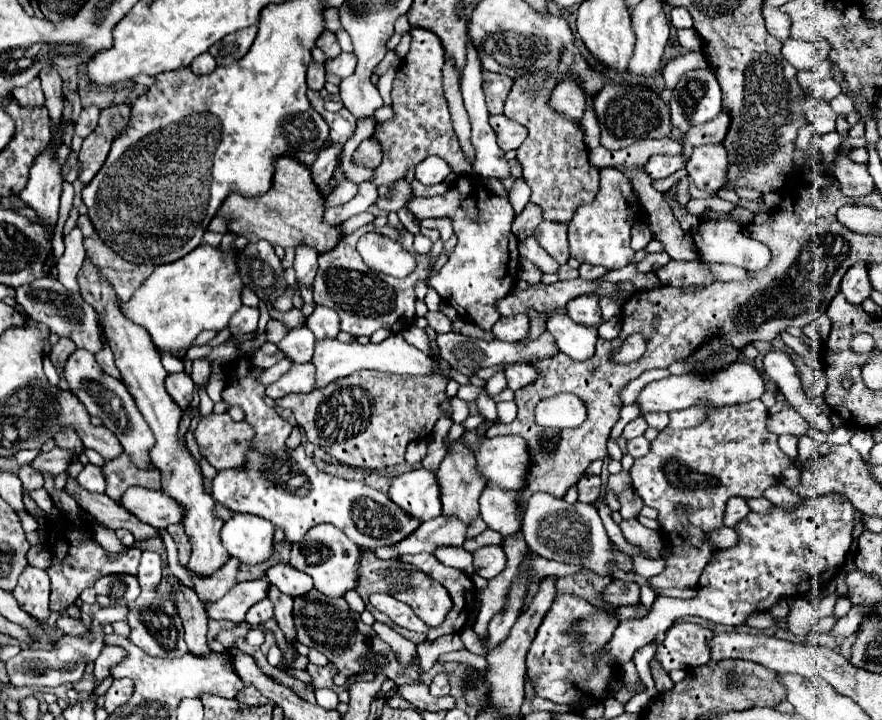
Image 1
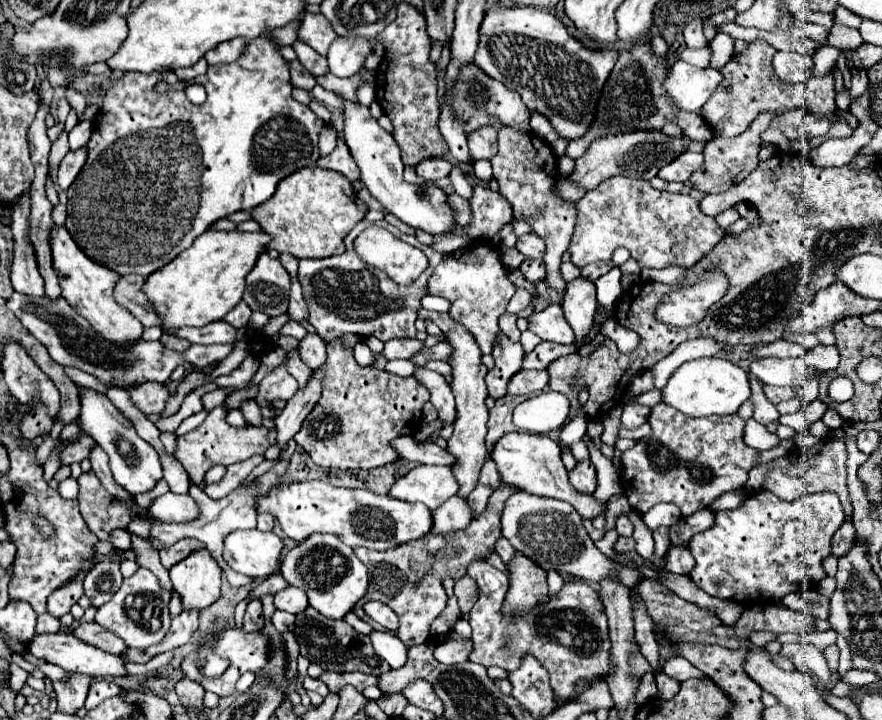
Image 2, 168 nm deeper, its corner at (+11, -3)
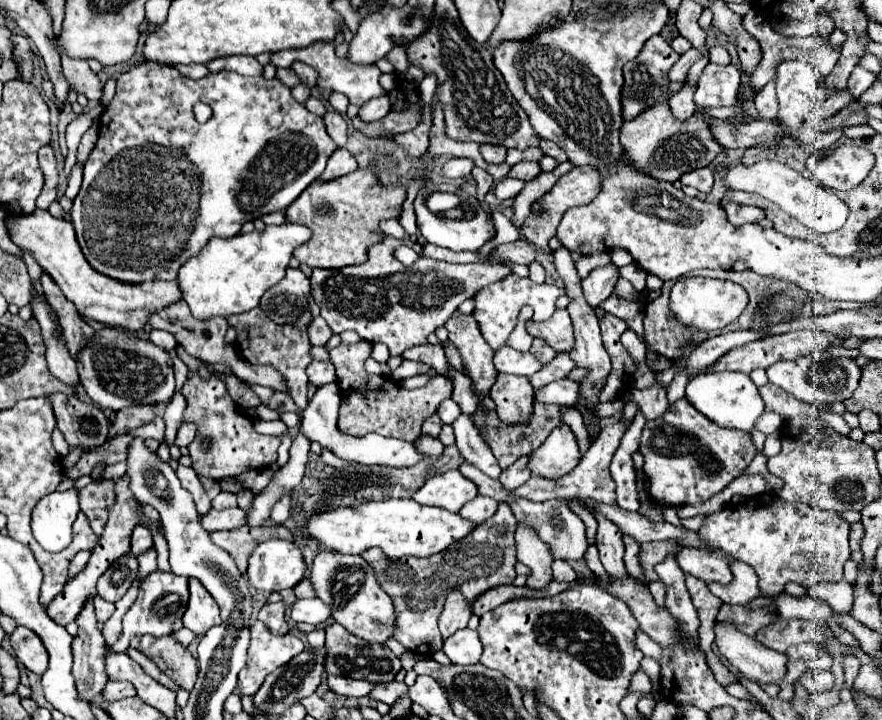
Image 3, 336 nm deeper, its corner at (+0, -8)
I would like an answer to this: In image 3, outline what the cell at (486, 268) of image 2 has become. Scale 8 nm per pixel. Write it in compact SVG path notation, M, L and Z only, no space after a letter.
M501 278L485 288L481 288L475 296L475 310L473 310L473 318L477 320L481 334L485 338L485 342L493 348L499 350L503 346L507 346L507 338L511 334L511 330L515 328L517 322L517 314L521 310L521 306L529 304L534 311L534 321L544 321L551 317L555 312L555 300L559 296L565 294L565 288L557 288L557 286L549 286L549 284L535 284L529 278Z

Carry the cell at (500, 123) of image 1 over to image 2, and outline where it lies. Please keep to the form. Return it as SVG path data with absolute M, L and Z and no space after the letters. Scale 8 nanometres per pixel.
M482 127L482 129L474 131L468 137L468 145L470 145L470 157L474 161L492 159L494 153L498 151L498 147L496 147L496 129L494 127Z

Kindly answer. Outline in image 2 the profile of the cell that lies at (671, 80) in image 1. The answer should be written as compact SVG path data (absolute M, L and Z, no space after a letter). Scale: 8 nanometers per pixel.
M702 47L702 49L684 49L680 53L680 59L694 65L694 67L708 67L710 63L710 57L712 57L712 51L710 47Z

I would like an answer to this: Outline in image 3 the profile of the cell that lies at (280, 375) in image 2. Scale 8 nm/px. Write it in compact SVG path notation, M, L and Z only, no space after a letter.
M253 308L245 314L237 314L237 316L227 318L227 320L229 320L231 326L237 328L237 342L235 344L241 352L241 356L245 360L249 360L251 364L273 366L275 370L279 370L283 374L285 382L287 382L287 392L291 394L295 404L301 410L305 410L305 406L307 406L307 388L309 388L305 368L311 362L311 356L309 356L311 342L307 338L307 330L297 330L291 324L289 326L279 326L271 318L267 318L259 308Z

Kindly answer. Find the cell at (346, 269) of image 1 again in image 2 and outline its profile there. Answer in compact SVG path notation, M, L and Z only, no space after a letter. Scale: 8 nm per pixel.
M360 221L344 239L346 251L342 255L334 255L328 259L300 259L300 271L298 279L304 291L304 301L310 311L310 325L320 333L322 339L332 341L336 337L342 337L346 333L358 335L358 337L378 337L382 343L390 339L416 339L416 327L414 321L418 319L418 311L422 309L420 301L426 295L426 283L432 275L432 269L442 261L444 253L436 253L432 247L426 247L418 243L414 237L400 233L396 227L392 227L388 221L380 221L378 225L388 229L394 237L406 241L412 247L418 247L426 253L430 259L430 269L424 271L412 285L402 287L396 285L386 273L380 269L368 267L354 251L354 239L358 233L368 229L370 221Z

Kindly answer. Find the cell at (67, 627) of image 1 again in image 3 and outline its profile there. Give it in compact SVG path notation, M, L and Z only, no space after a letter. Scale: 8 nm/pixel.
M143 636L139 642L139 652L157 664L157 668L167 674L177 686L191 692L197 680L197 660L187 648L179 646L173 636L169 638L149 638Z

